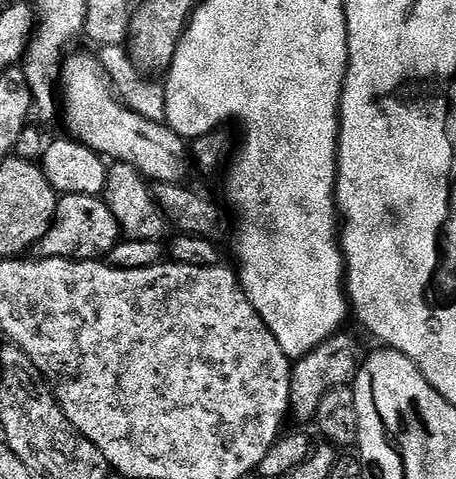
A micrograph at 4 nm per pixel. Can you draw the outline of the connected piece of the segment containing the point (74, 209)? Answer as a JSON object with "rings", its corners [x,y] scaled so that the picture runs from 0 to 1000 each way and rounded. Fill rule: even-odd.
{"rings":[[[138,407],[121,438],[121,463],[86,509],[96,539],[217,545],[265,505],[261,466],[215,407]]]}

